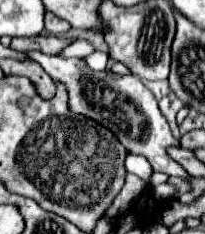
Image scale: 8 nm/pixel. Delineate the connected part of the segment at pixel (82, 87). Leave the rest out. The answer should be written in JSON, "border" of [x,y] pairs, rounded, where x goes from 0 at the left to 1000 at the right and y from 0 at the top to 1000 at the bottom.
{"border":[[[180,218],[132,226],[141,252],[180,261],[220,312],[327,372],[337,397],[337,466],[376,491],[415,491],[483,534],[512,534],[532,560],[561,568],[561,585],[590,603],[590,620],[639,645],[649,662],[698,662],[746,722],[795,731],[815,748],[883,748],[922,756],[902,722],[863,688],[844,688],[815,662],[824,620],[873,620],[873,603],[834,577],[824,526],[785,491],[766,457],[756,406],[668,338],[659,321],[561,321],[541,303],[454,303],[415,252],[356,252],[356,244],[298,244],[298,235],[220,235]]]}

